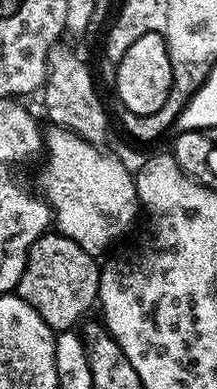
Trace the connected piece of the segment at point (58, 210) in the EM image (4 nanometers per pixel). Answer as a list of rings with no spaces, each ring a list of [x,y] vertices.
[[[49,127],[44,137],[48,165],[44,168],[44,192],[54,217],[55,231],[78,242],[82,250],[101,254],[128,232],[138,216],[133,173],[116,156],[65,128]]]

